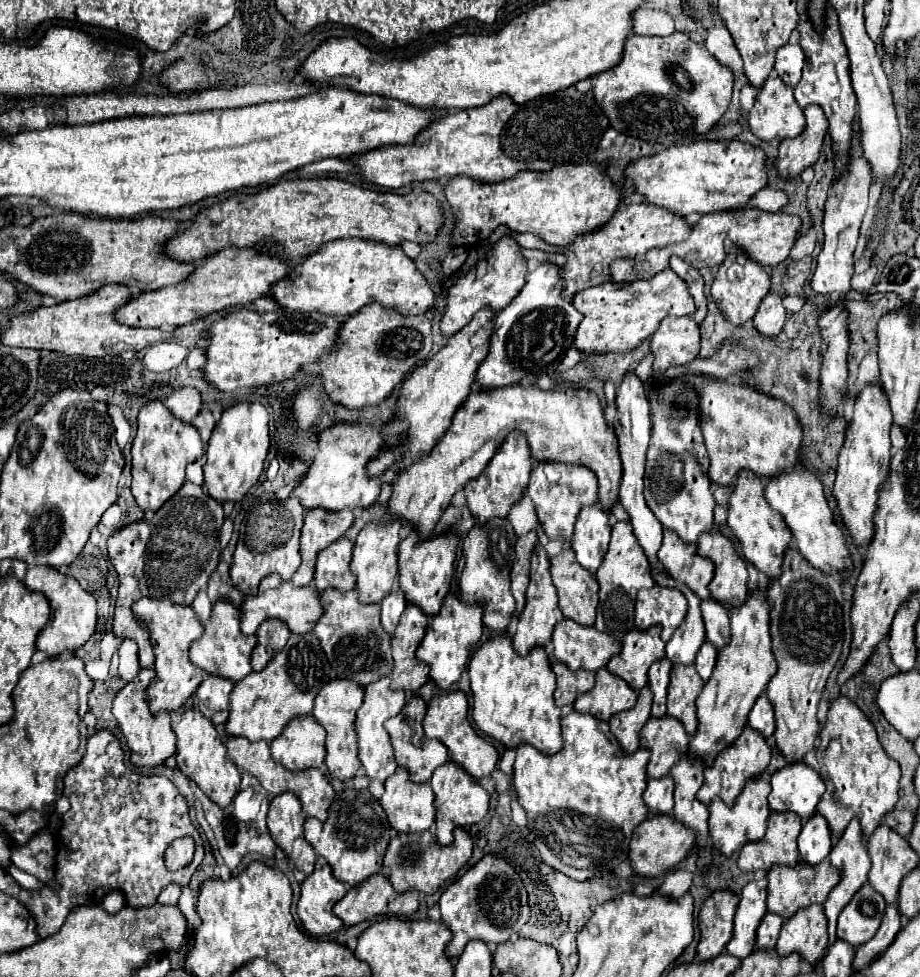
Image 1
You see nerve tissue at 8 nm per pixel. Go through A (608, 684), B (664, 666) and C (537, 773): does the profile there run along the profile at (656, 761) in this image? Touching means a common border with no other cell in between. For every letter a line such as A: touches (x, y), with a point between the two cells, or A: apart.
A: apart
B: touches (658, 717)
C: touches (648, 761)

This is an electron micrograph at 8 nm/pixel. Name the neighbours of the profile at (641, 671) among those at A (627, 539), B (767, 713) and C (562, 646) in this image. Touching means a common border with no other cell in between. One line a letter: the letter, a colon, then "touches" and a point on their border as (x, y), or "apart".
A: touches (626, 633)
B: apart
C: touches (615, 654)

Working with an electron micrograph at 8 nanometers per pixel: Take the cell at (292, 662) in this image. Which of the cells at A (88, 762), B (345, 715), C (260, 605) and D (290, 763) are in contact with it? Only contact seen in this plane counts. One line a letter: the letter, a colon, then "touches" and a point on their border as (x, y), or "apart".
A: apart
B: touches (317, 694)
C: touches (301, 633)
D: touches (289, 723)

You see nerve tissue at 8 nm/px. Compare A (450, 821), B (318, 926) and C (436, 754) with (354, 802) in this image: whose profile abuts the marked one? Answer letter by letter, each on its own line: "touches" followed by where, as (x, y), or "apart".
A: apart
B: touches (332, 871)
C: apart

